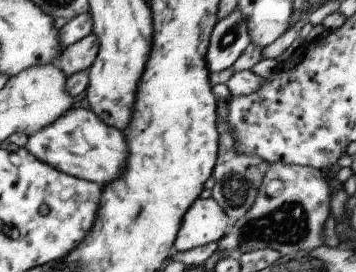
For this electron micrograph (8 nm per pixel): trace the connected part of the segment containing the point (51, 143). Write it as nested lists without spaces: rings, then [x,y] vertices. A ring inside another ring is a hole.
[[[75,105],[65,110],[61,116],[57,116],[49,126],[29,134],[23,148],[33,158],[51,168],[99,186],[105,186],[119,176],[121,168],[125,168],[127,152],[127,144],[121,132],[105,126],[91,110]]]

